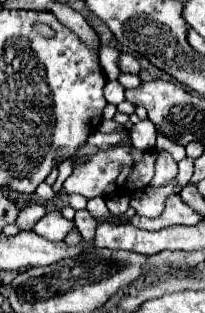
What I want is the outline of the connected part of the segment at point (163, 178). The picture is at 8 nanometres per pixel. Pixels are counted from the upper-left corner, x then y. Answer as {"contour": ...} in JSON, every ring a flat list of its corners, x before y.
{"contour":[[158,149,156,151,156,175,154,179,150,181,152,187,158,187,158,185,164,185,168,183,170,179,174,179,178,175,178,165,174,161,174,157,164,151,164,149]]}

